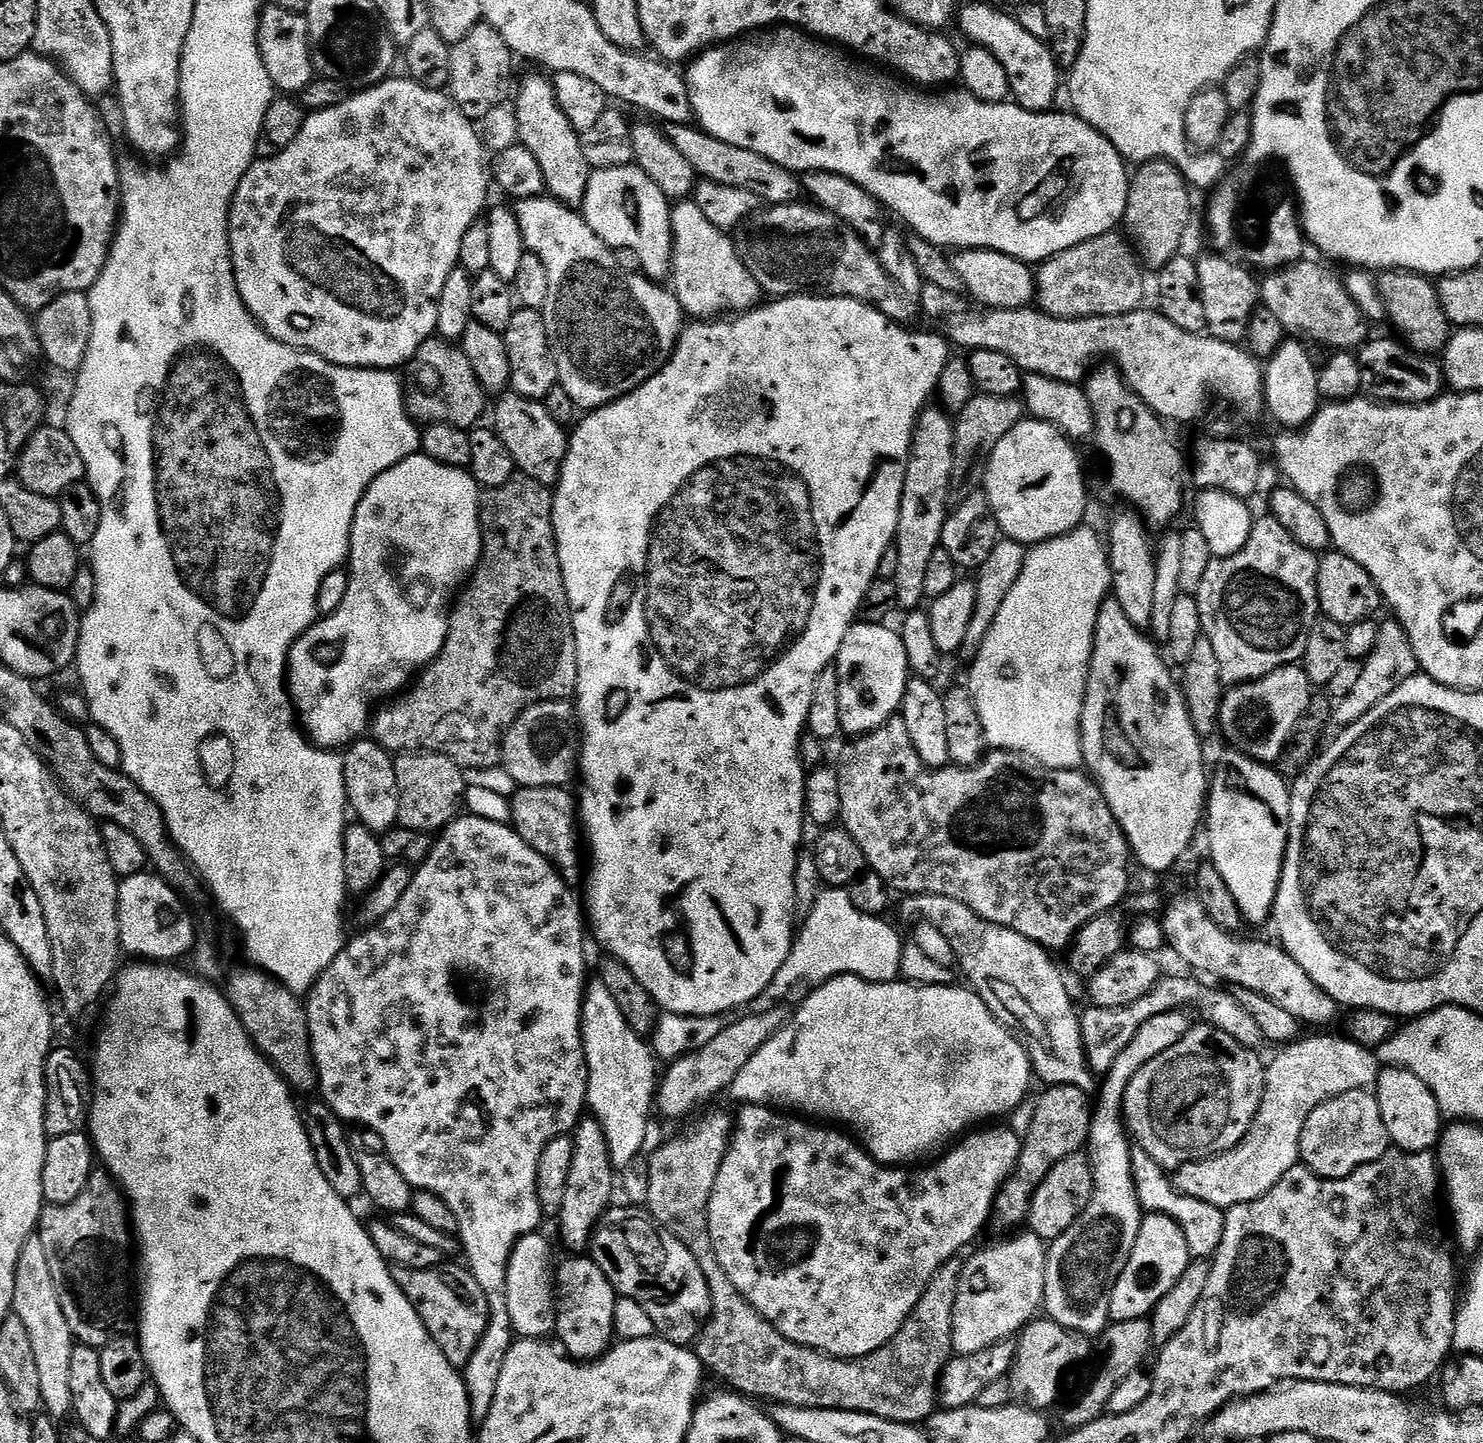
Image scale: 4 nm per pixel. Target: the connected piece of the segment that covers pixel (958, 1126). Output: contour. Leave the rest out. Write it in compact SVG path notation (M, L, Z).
M838 976L834 980L828 980L819 988L811 989L805 995L808 997L805 998L804 1005L797 1012L791 1013L788 1023L780 1029L780 1032L774 1034L774 1038L770 1038L770 1042L766 1042L766 1046L762 1046L762 1050L758 1050L758 1054L754 1054L750 1062L746 1062L746 1066L742 1066L742 1074L738 1074L738 1078L732 1083L731 1095L736 1095L741 1105L762 1104L777 1110L795 1110L805 1117L819 1118L821 1121L835 1122L837 1125L849 1124L853 1128L851 1131L858 1137L859 1143L879 1164L911 1165L911 1160L916 1160L919 1156L934 1151L935 1148L943 1149L951 1145L969 1130L985 1122L995 1121L992 1120L995 1116L1007 1117L1021 1103L1029 1099L1028 1087L1031 1086L1032 1080L1034 1084L1032 1060L1012 1029L1007 1028L988 1009L986 1002L975 990L968 986L956 987L946 984L913 984L911 982L872 984L868 980L863 980L861 976Z

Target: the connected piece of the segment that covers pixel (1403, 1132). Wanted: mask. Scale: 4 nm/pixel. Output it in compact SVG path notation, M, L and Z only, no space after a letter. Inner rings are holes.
M1381 1067L1374 1085L1378 1110L1382 1110L1382 1122L1386 1122L1389 1141L1401 1152L1431 1152L1440 1143L1442 1117L1440 1107L1430 1094L1430 1086L1410 1074L1405 1068Z

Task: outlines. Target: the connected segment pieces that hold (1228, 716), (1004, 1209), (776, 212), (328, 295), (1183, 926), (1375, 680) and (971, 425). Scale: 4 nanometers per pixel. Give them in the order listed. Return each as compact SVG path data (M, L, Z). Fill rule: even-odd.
M1288 664L1257 680L1231 685L1224 693L1220 707L1219 735L1229 740L1231 747L1242 749L1245 756L1262 764L1275 765L1282 750L1298 726L1298 718L1306 714L1314 695L1314 685L1308 680L1303 667ZM1244 736L1248 745L1244 746Z
M1061 1084L1045 1087L1043 1091L1040 1097L1035 1097L1034 1122L1031 1123L1029 1133L1022 1138L1020 1157L1012 1177L1000 1187L996 1201L992 1203L990 1228L991 1231L1000 1232L996 1234L1008 1234L1019 1229L1027 1221L1032 1199L1042 1178L1046 1178L1046 1174L1050 1174L1050 1170L1054 1170L1062 1158L1070 1158L1070 1154L1081 1151L1088 1143L1094 1107L1089 1093L1078 1086Z
M812 202L773 204L746 216L735 229L734 243L746 270L769 297L841 296L868 304L887 320L903 321L904 292L850 225L840 214Z
M407 78L396 79L383 80L371 88L357 91L357 96L349 95L338 106L305 115L302 130L290 146L273 156L252 161L250 170L246 170L238 182L238 190L232 205L228 207L228 245L232 251L232 269L236 275L238 294L252 317L287 348L313 352L326 362L343 368L396 370L411 360L427 340L433 339L438 322L438 298L446 278L450 278L450 270L459 265L462 237L475 220L481 219L489 203L490 172L486 167L486 149L480 140L477 125L469 116L462 114L447 91L427 88Z
M1189 894L1163 909L1162 923L1167 947L1173 948L1196 972L1217 976L1236 988L1266 994L1278 1006L1284 1007L1301 1025L1332 1024L1342 1012L1336 1003L1279 943L1267 944L1264 940L1243 940L1243 935L1227 932L1203 909L1195 895Z
M1388 618L1388 621L1380 624L1378 642L1374 642L1374 650L1370 650L1370 654L1362 662L1362 674L1358 674L1358 682L1350 689L1350 694L1346 694L1346 698L1335 701L1331 723L1347 726L1358 722L1358 718L1374 710L1374 706L1378 706L1382 698L1390 698L1390 694L1394 694L1394 690L1398 690L1402 682L1419 672L1420 663L1414 654L1414 646L1410 646L1406 630L1395 618Z
M977 394L973 400L966 402L966 406L960 411L960 413L955 417L954 423L956 429L954 430L954 470L950 470L950 492L948 493L949 505L955 506L961 504L966 497L968 497L972 492L977 491L984 483L984 471L988 469L988 459L990 454L994 450L994 446L998 446L998 442L1002 442L1002 438L1012 429L1015 424L1020 423L1021 420L1025 419L1026 409L1019 399L1015 395L1013 396L992 396Z

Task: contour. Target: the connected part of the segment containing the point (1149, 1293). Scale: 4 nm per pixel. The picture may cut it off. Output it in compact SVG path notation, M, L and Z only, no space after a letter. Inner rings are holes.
M1160 1212L1145 1215L1140 1221L1140 1233L1134 1242L1134 1250L1130 1250L1130 1258L1126 1262L1126 1270L1118 1278L1114 1290L1110 1294L1109 1317L1118 1320L1143 1320L1151 1317L1152 1311L1174 1290L1174 1285L1182 1274L1186 1274L1190 1263L1186 1238L1169 1216Z

